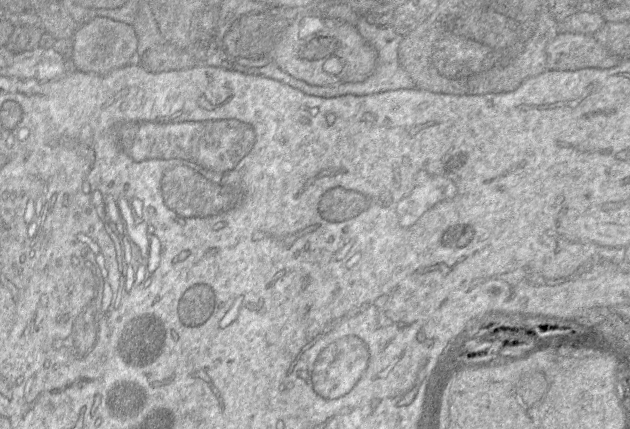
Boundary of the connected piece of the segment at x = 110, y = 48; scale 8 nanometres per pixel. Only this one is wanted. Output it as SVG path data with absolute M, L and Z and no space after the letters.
M96 17L79 25L73 37L73 69L96 75L105 75L136 61L138 38L132 25L105 17Z

